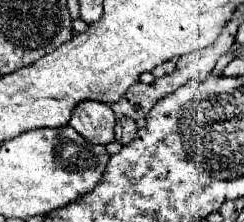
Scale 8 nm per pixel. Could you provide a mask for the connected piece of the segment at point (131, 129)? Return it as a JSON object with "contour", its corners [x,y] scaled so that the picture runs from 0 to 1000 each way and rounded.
{"contour":[[[520,523],[496,532],[496,559],[504,559],[504,622],[496,622],[496,649],[529,649],[545,631],[545,613],[561,604],[561,568],[545,541],[529,541]]]}

